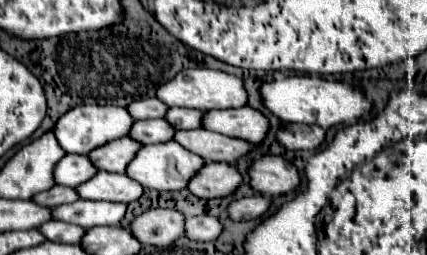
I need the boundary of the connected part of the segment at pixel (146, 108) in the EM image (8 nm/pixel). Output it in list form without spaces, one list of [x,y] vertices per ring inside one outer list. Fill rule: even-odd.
[[[146,98],[132,102],[128,106],[128,112],[134,120],[150,120],[150,118],[162,118],[166,114],[166,104],[162,104],[158,98]]]

